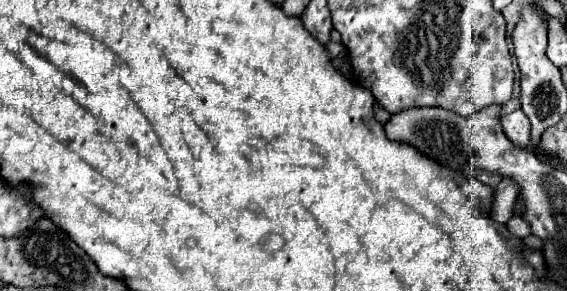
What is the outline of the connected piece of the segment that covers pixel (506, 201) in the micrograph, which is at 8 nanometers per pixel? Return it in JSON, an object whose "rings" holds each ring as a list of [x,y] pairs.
{"rings":[[[502,178],[502,182],[496,186],[496,198],[492,208],[492,218],[496,218],[496,222],[502,224],[510,220],[518,192],[520,192],[520,184],[512,178]]]}

